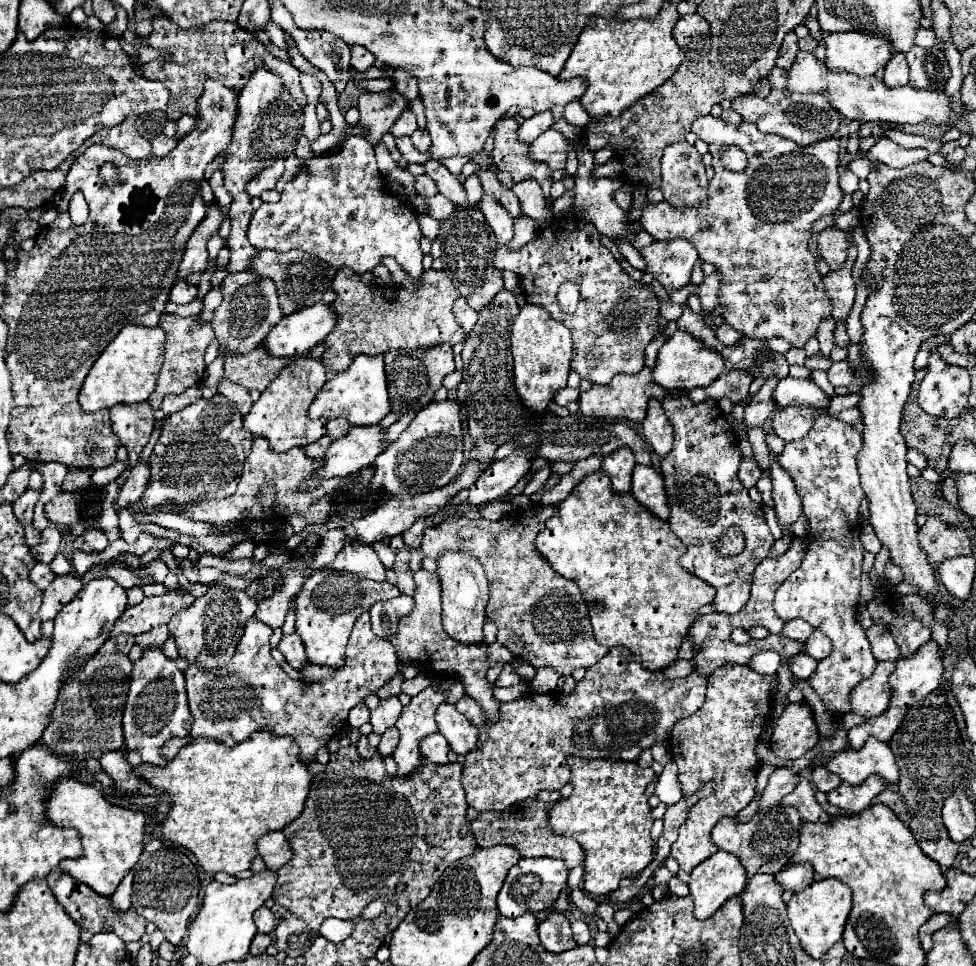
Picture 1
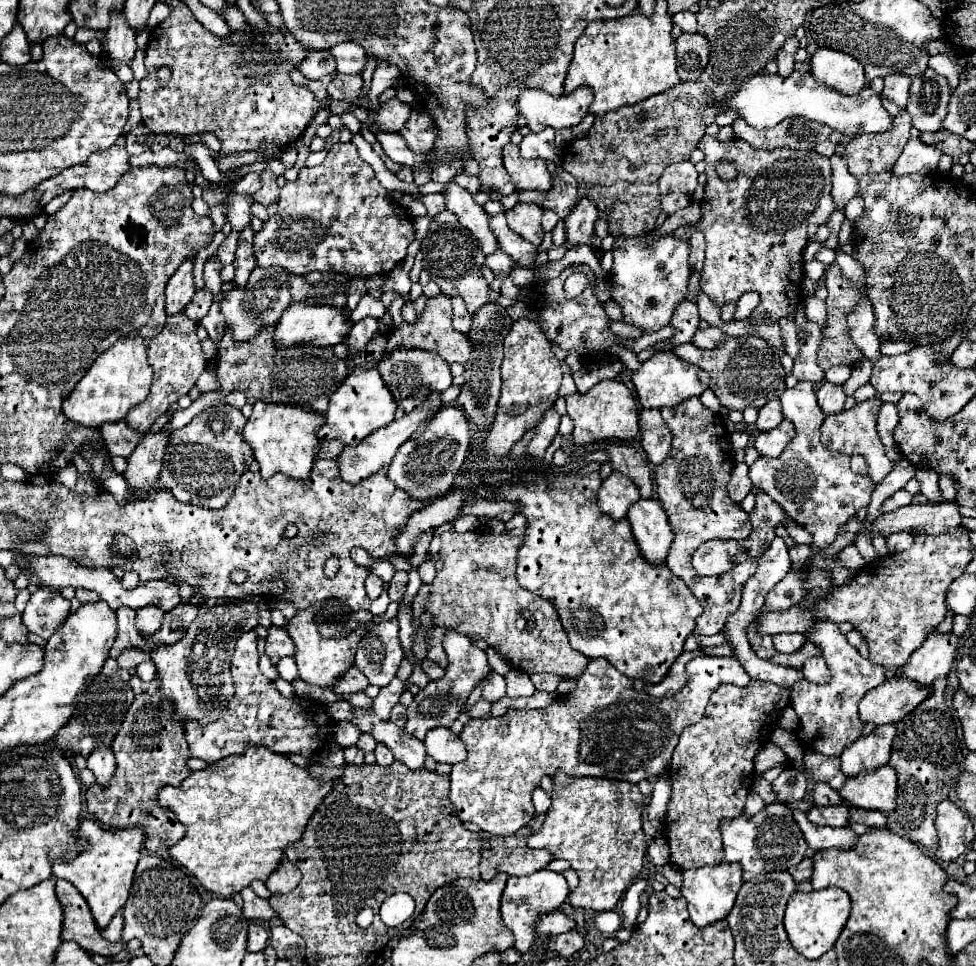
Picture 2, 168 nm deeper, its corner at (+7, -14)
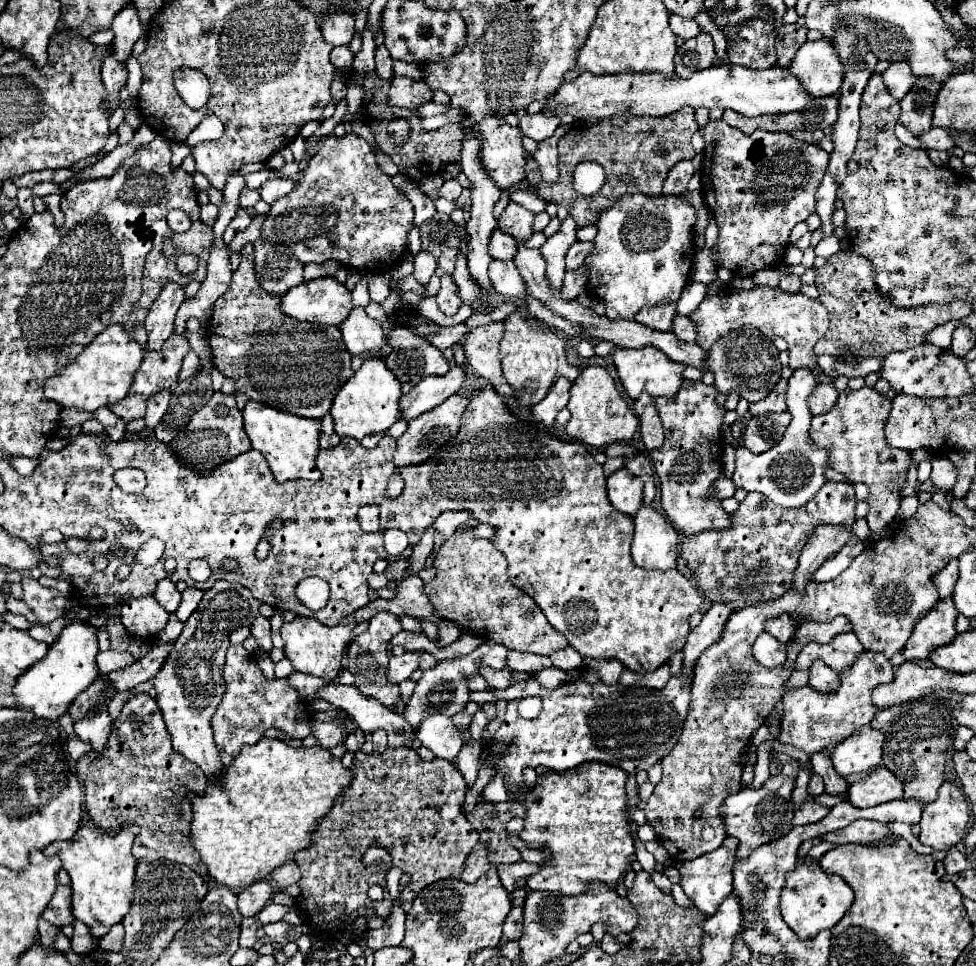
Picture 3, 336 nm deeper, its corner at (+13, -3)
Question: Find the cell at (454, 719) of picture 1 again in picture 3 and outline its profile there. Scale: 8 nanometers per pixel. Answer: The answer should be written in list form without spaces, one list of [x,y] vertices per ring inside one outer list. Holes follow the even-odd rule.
[[[439,714],[423,720],[423,724],[415,730],[415,738],[421,740],[425,748],[429,748],[437,758],[443,760],[455,760],[463,746],[459,730],[451,722],[451,718]]]

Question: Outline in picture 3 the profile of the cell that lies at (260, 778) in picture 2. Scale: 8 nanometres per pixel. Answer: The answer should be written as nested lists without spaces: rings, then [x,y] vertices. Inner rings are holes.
[[[261,738],[257,744],[245,746],[231,766],[223,768],[213,782],[217,784],[207,784],[205,794],[187,796],[193,808],[189,842],[207,866],[209,878],[239,892],[259,880],[265,880],[271,870],[287,860],[293,860],[297,850],[309,846],[311,828],[331,810],[333,798],[339,796],[351,782],[351,770],[343,770],[341,760],[333,758],[325,748],[293,748],[283,740]]]

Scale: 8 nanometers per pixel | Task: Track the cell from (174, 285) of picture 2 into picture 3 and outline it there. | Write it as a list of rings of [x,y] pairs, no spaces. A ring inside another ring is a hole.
[[[167,282],[163,286],[161,294],[153,302],[153,306],[147,314],[147,320],[145,320],[145,328],[147,328],[147,336],[149,336],[147,348],[159,350],[163,340],[167,340],[171,336],[175,314],[183,300],[185,300],[185,292],[183,292],[181,284]]]

